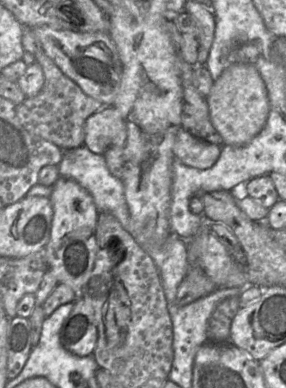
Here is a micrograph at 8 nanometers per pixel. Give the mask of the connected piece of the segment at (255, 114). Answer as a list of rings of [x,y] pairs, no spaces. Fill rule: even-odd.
[[[235,63],[226,68],[214,82],[206,101],[210,120],[226,145],[243,146],[249,143],[261,132],[269,115],[265,83],[251,63]]]

